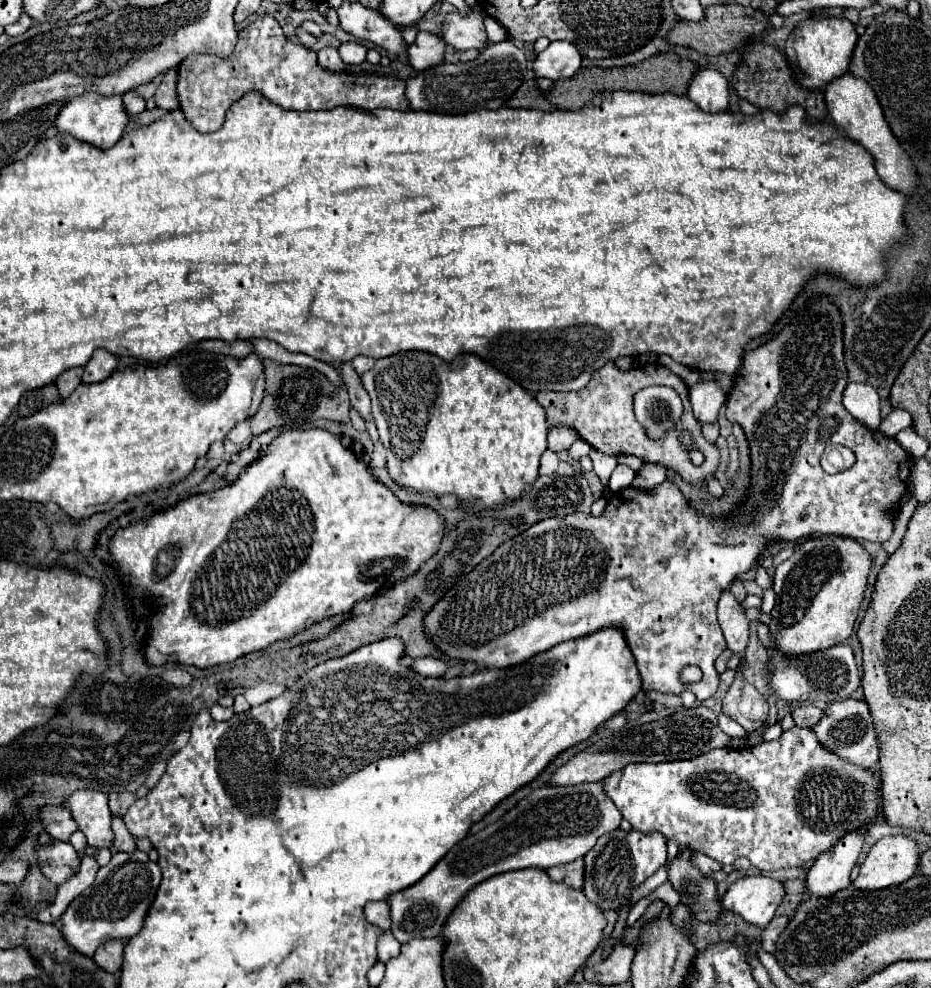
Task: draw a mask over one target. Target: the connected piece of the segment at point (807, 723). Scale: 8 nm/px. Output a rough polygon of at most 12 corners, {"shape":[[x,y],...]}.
{"shape":[[798,707],[792,711],[798,727],[812,727],[822,717],[822,709]]}

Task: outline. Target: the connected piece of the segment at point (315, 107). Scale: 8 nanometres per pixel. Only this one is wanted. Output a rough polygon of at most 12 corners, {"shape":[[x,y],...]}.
{"shape":[[272,15],[230,59],[190,55],[176,93],[214,133],[250,91],[292,111],[408,109],[404,79],[336,73]]}

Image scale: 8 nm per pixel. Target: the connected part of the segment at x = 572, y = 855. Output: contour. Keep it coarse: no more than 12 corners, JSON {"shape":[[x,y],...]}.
{"shape":[[600,783],[540,787],[388,895],[400,943],[478,883],[584,857],[620,827]]}

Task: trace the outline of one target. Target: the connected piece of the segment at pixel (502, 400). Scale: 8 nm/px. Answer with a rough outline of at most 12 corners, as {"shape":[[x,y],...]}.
{"shape":[[472,353],[362,375],[390,477],[496,507],[546,415]]}

